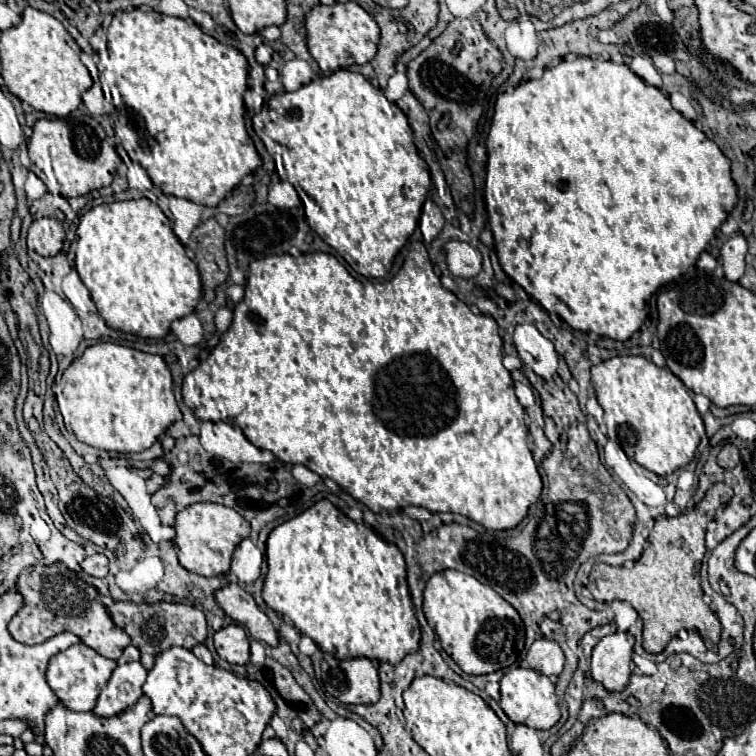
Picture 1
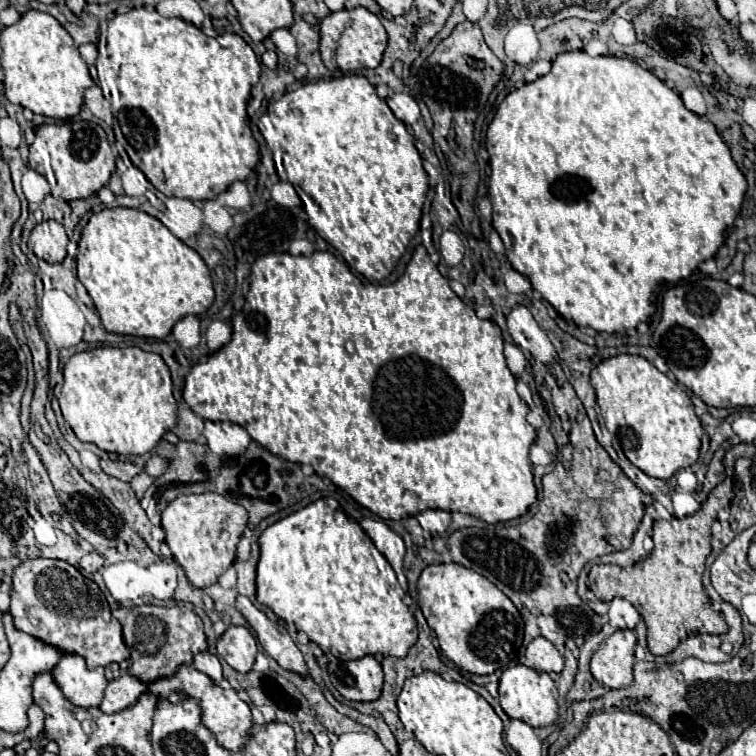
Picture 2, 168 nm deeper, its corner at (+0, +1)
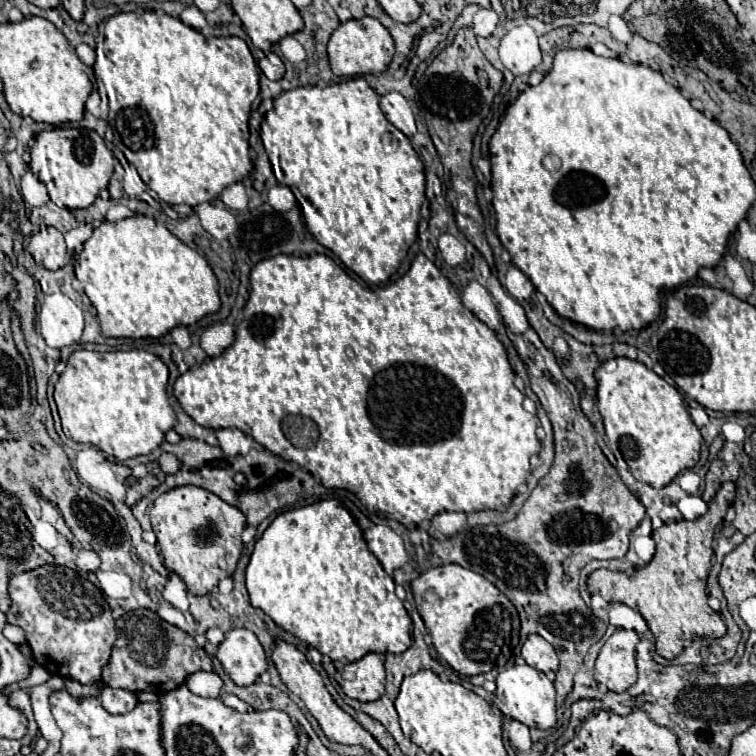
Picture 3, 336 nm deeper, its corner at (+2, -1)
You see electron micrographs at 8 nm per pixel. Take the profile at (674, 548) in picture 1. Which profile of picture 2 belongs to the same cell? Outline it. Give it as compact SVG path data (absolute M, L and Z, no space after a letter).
M731 477L719 483L701 505L701 509L691 515L671 521L655 521L653 525L653 551L649 559L631 567L619 565L593 565L589 571L587 587L601 599L611 601L615 597L627 599L647 623L647 647L653 655L667 655L673 651L687 633L727 633L727 623L719 613L711 609L709 597L703 591L701 577L705 571L705 559L711 553L711 525L717 513L733 499Z

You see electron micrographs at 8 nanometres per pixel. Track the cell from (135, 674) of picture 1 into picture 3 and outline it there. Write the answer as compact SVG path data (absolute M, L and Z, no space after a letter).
M107 685L103 687L103 691L99 695L99 701L113 715L127 713L127 711L131 711L137 705L135 693L125 691L125 689L113 689L113 687L107 687Z

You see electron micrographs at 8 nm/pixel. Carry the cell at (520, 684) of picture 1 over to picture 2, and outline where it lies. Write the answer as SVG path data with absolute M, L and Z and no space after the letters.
M515 665L515 667L505 669L499 679L499 703L503 711L511 719L525 721L531 727L549 727L557 721L557 711L559 711L557 697L559 693L557 693L553 679L547 673L535 671L525 665Z

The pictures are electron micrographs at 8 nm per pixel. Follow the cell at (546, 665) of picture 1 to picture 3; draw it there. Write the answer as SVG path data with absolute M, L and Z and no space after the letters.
M529 635L521 647L521 655L531 667L535 667L537 671L543 671L543 673L557 671L557 667L559 667L559 659L557 659L553 645L549 641L545 641L541 635Z

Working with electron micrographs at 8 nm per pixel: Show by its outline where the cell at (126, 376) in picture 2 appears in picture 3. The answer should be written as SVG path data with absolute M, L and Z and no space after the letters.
M79 349L71 353L67 367L55 385L55 403L61 415L63 429L69 431L73 441L95 445L103 453L113 455L121 461L139 455L149 455L165 441L165 433L177 423L167 399L167 377L169 369L165 367L165 363L157 355L147 351L132 349L99 353Z

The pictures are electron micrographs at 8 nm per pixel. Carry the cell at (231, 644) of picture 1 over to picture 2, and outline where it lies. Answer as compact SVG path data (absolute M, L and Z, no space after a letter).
M231 625L217 641L217 653L223 657L235 671L251 671L257 655L257 641L247 627Z

